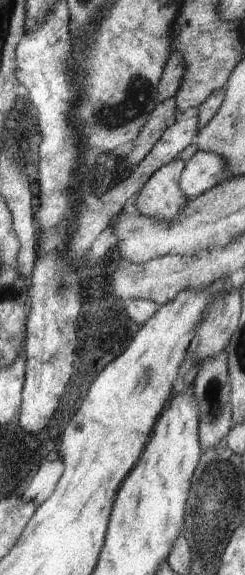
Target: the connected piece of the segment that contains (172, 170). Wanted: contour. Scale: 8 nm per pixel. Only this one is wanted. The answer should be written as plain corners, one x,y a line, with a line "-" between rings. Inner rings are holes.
176,158
150,175
135,199
140,215
166,223
183,211
187,198
178,186
183,166
184,163

